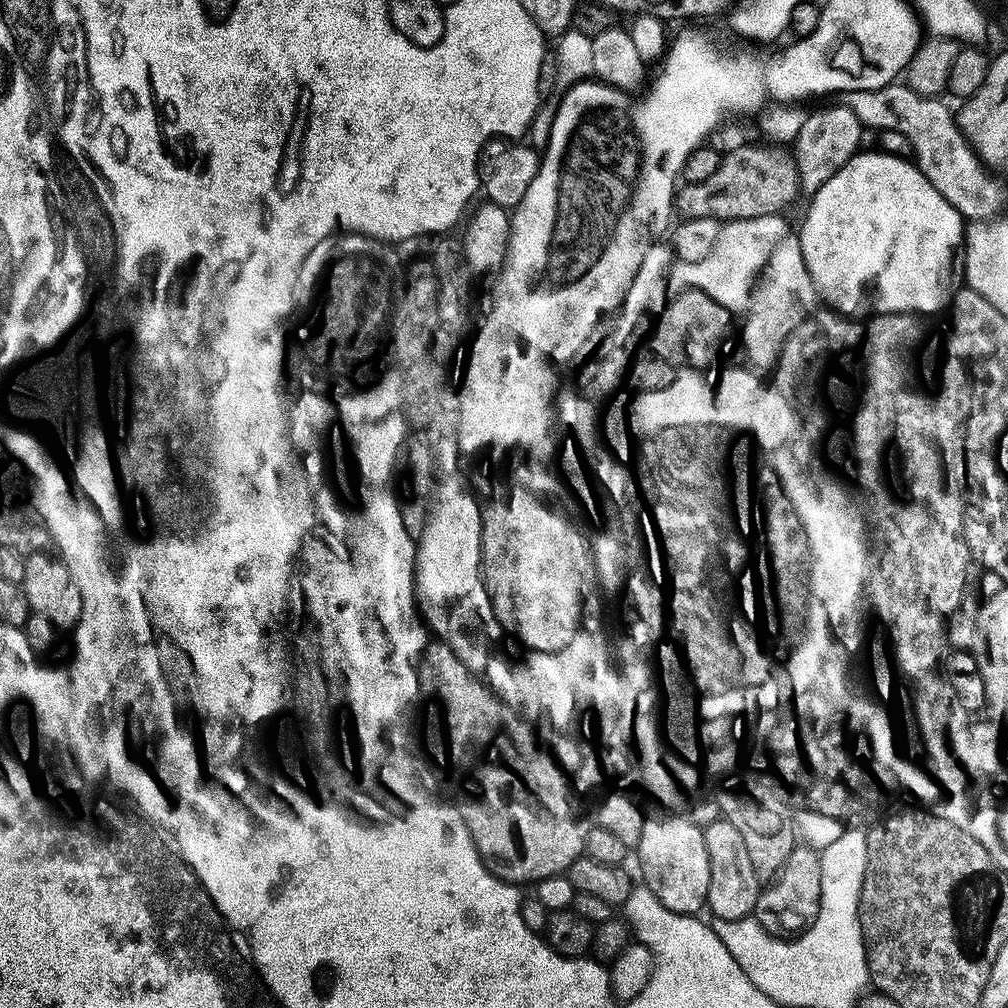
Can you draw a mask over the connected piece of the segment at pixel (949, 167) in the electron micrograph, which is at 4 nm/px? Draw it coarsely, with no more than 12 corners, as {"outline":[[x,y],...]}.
{"outline":[[897,82],[863,93],[865,129],[890,114],[920,173],[965,221],[1004,192],[940,98]]}

